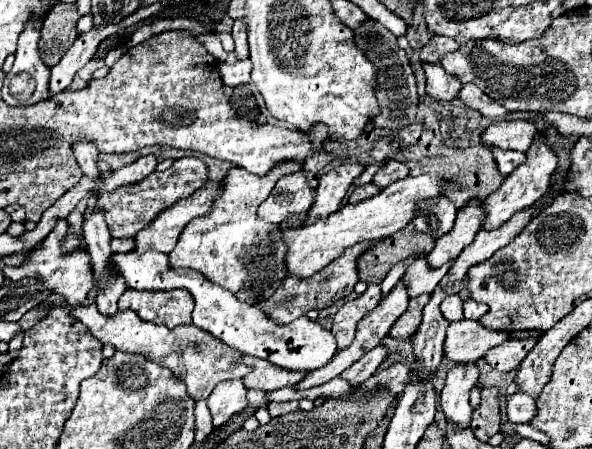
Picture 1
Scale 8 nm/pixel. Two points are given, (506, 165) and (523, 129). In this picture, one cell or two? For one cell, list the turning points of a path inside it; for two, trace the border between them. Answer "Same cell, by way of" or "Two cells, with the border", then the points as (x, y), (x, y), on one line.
Two cells, with the border (489, 147), (497, 146), (506, 150), (515, 150), (525, 153)

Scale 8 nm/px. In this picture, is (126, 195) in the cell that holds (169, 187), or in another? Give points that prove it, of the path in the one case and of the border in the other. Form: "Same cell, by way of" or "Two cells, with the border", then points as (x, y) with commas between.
Same cell, by way of (169, 189), (136, 197)

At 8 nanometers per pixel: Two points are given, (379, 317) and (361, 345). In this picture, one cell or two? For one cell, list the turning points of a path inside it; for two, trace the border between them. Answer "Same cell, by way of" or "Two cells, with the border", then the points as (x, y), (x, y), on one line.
Same cell, by way of (366, 330)

